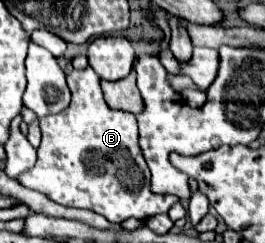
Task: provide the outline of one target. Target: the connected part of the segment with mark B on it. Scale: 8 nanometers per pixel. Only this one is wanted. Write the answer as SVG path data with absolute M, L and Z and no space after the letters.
M88 66L84 70L74 70L66 76L70 92L72 92L72 102L68 110L48 116L40 120L40 130L42 130L42 142L38 146L38 160L36 166L28 172L24 172L18 180L30 190L46 194L50 200L70 206L70 208L86 208L92 212L102 214L110 222L122 222L126 218L138 218L146 220L154 214L168 212L172 204L178 202L176 196L164 196L164 194L152 194L148 186L148 166L144 162L144 156L140 154L140 144L138 144L138 122L134 114L128 114L124 110L112 110L104 102L104 94L100 88L100 78L98 74Z

